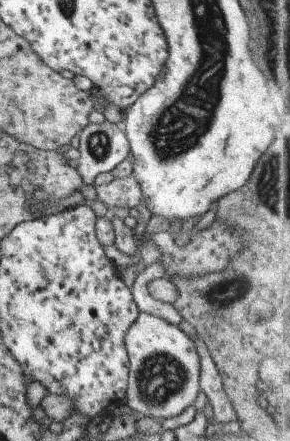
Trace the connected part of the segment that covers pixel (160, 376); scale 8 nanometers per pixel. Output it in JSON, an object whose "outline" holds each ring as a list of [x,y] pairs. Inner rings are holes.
{"outline":[[[140,312],[124,339],[129,358],[128,388],[124,403],[133,412],[162,420],[183,413],[200,391],[200,357],[194,342],[163,318]]]}

